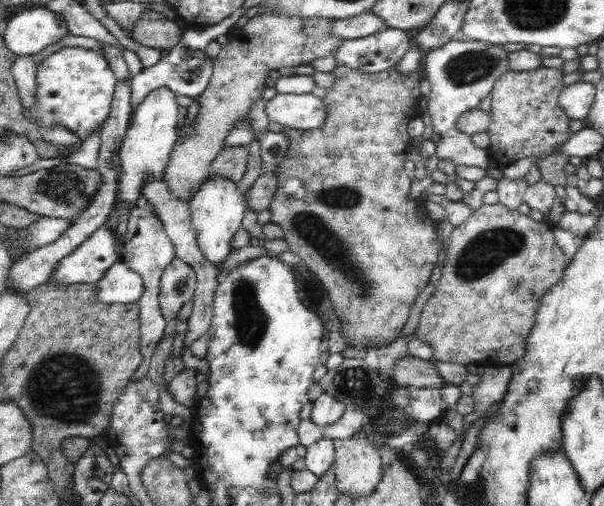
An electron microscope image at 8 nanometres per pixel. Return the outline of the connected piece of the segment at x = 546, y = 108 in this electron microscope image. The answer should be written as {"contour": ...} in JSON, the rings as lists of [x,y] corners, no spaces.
{"contour":[[[540,67],[537,70],[523,72],[507,71],[501,74],[490,92],[488,112],[491,119],[487,132],[490,138],[489,153],[491,159],[508,165],[531,154],[543,155],[537,160],[541,180],[553,185],[566,187],[569,175],[564,172],[568,155],[558,152],[569,137],[569,118],[559,107],[557,98],[565,87],[564,74],[555,68]]]}

